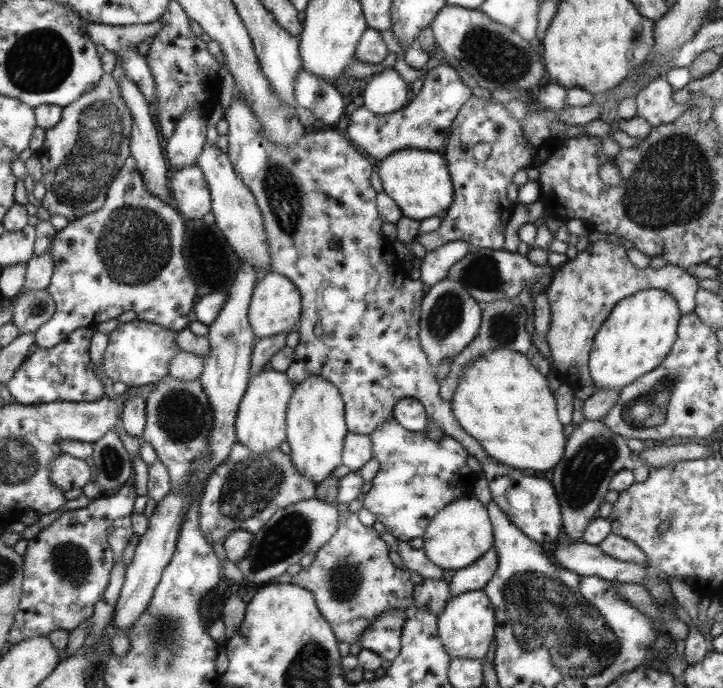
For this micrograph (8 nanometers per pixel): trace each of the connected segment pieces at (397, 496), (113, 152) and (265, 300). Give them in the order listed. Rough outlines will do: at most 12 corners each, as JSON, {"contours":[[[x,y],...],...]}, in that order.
{"contours":[[[393,418],[363,500],[402,542],[474,492],[469,452]],[[106,73],[46,129],[42,206],[102,208],[132,155],[133,113]],[[261,275],[249,306],[256,337],[296,329],[301,292],[288,277]]]}

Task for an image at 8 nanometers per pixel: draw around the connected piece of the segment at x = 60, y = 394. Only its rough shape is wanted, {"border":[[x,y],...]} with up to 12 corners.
{"border":[[92,330],[33,349],[6,384],[14,402],[89,403],[104,396]]}

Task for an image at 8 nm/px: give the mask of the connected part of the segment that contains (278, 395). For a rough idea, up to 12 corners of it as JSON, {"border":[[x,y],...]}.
{"border":[[270,367],[251,378],[237,442],[260,454],[286,442],[296,386]]}

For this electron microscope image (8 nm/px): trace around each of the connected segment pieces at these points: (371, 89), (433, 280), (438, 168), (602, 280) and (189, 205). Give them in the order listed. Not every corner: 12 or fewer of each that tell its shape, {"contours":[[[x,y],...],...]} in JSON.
{"contours":[[[394,67],[368,78],[363,106],[379,115],[411,99]],[[465,241],[427,253],[420,282],[430,287],[445,280],[450,268],[468,254]],[[403,148],[379,162],[404,217],[448,210],[453,181],[440,154]],[[602,240],[554,268],[546,339],[557,379],[595,386],[593,342],[619,303],[656,288],[694,313],[698,278],[642,272]],[[198,164],[170,179],[175,206],[188,219],[212,212],[212,193]]]}

